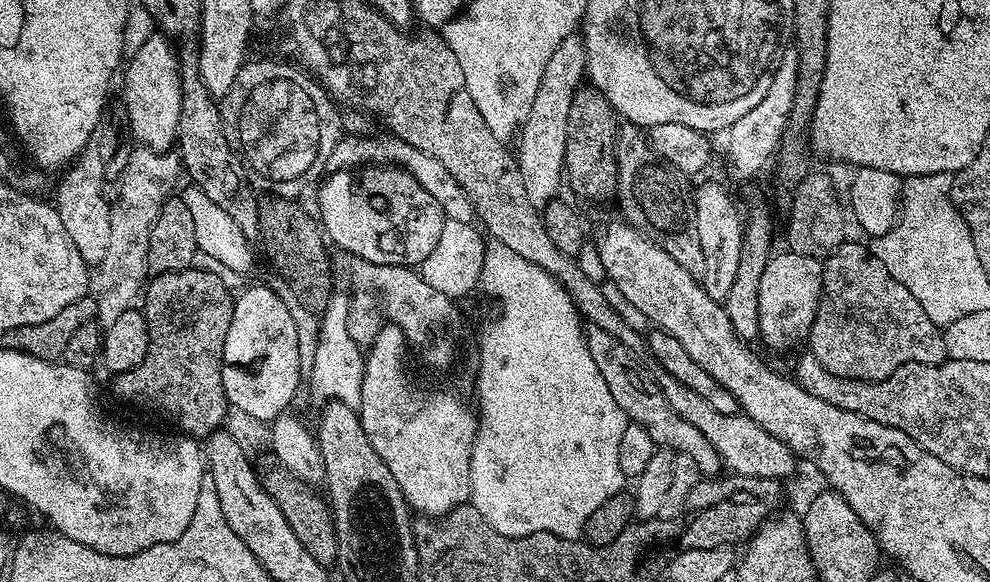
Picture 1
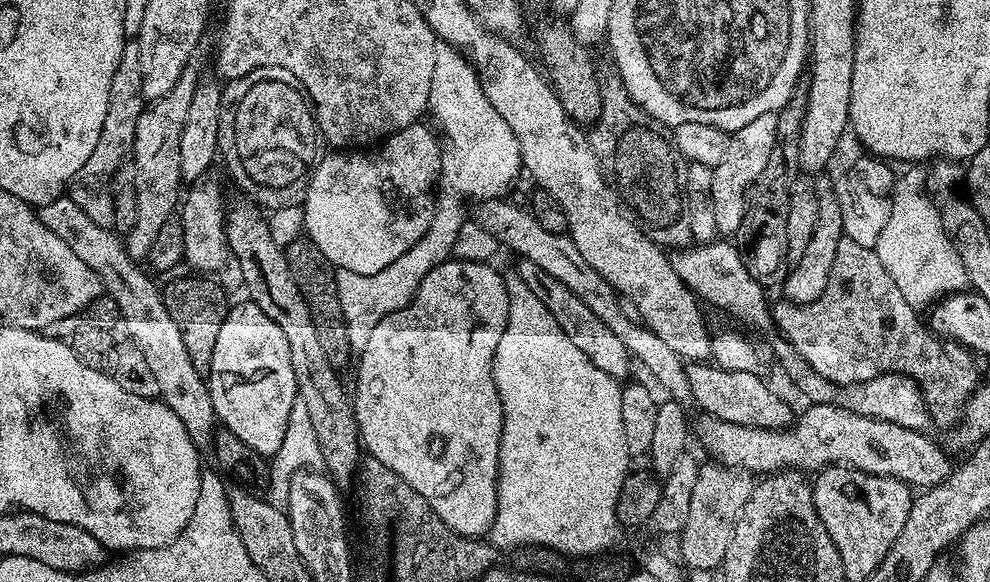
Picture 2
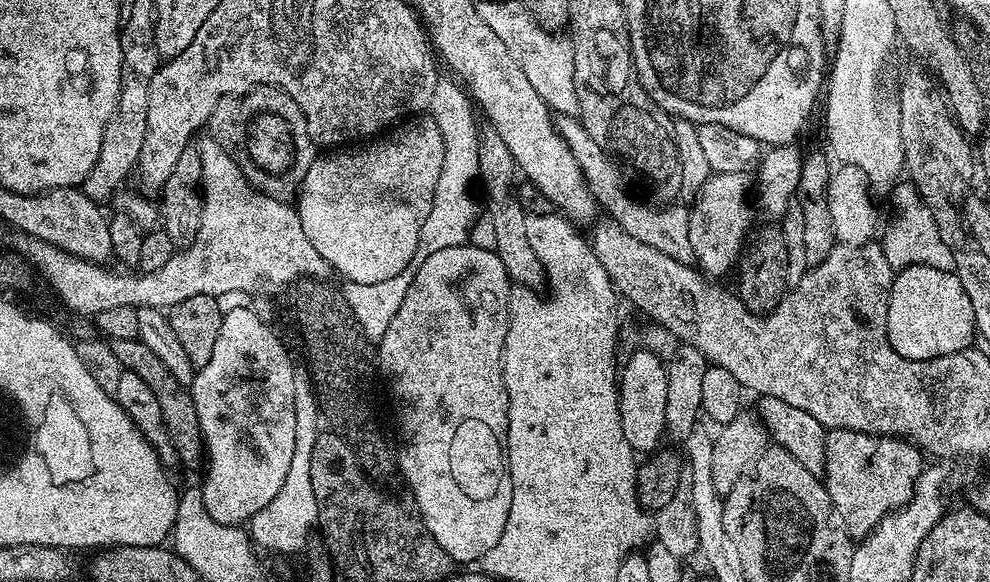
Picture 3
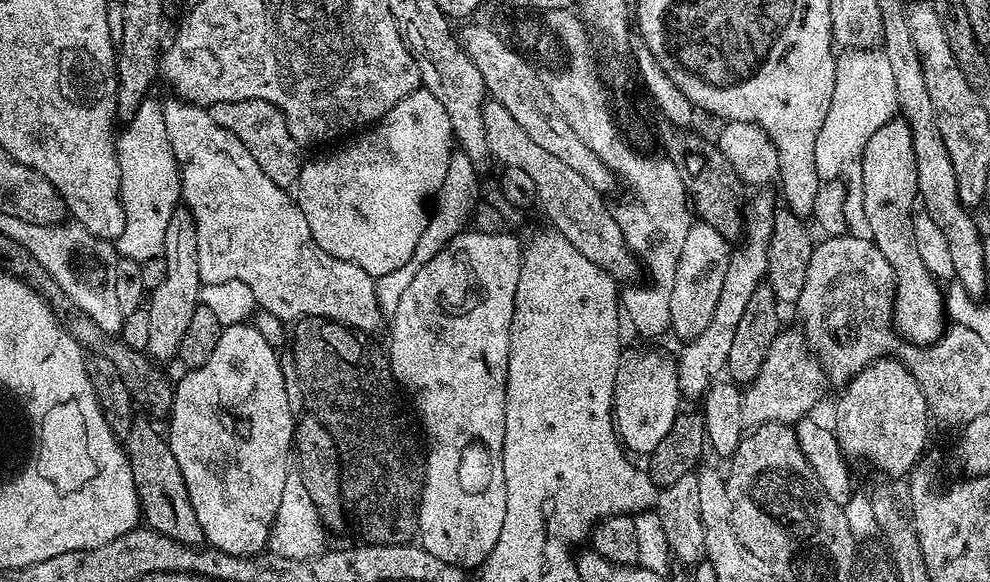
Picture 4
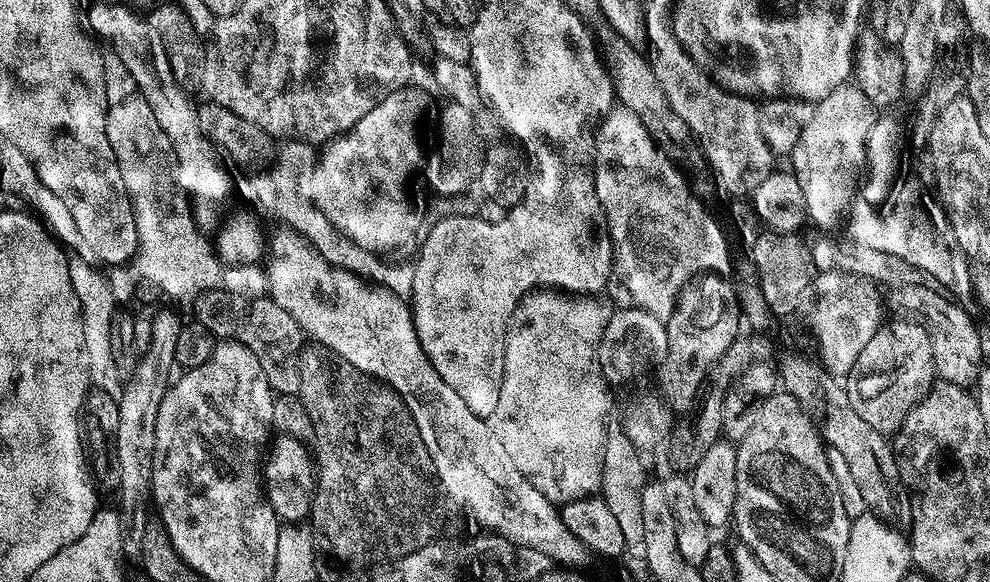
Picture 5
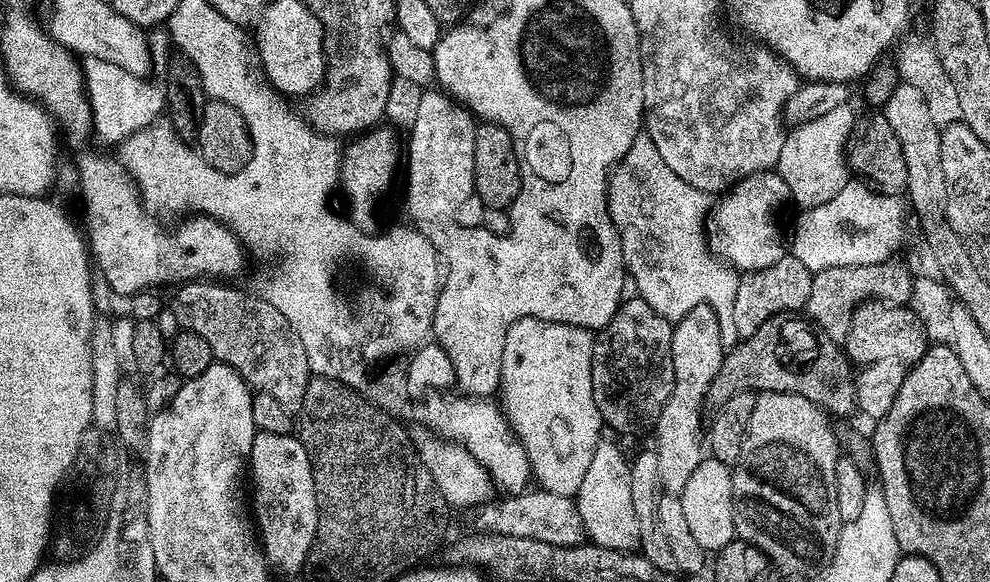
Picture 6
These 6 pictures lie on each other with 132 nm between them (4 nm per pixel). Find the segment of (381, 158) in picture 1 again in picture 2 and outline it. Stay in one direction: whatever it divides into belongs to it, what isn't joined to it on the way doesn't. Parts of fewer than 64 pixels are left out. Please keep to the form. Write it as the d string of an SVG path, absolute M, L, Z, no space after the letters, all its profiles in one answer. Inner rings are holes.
M501 198L499 200L489 200L475 205L476 214L474 220L481 224L497 240L500 246L508 247L510 251L517 252L524 260L529 260L533 269L539 270L545 276L554 278L566 290L570 290L586 302L590 308L610 328L614 330L614 338L626 346L629 357L636 360L664 387L664 396L669 400L674 400L682 406L688 406L693 403L690 382L688 381L688 371L685 363L680 359L658 334L654 334L643 323L637 322L631 315L624 313L625 305L616 289L582 258L582 253L578 251L578 246L574 246L572 237L565 234L550 234L550 230L545 230L539 222L532 217L531 211L519 208L516 204L511 204L511 199ZM621 304L621 305L620 305ZM624 307L624 308L623 308ZM632 320L633 321L632 321ZM636 323L636 324L635 324Z

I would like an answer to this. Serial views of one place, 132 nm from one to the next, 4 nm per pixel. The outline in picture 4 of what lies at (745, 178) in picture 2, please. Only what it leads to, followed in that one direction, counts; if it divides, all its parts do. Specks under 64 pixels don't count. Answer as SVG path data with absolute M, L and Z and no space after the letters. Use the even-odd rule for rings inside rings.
M703 222L693 223L686 243L682 246L682 258L678 258L678 270L674 274L674 286L670 294L668 323L673 333L681 336L681 341L695 339L710 326L718 298L722 298L722 282L726 282L726 266L730 255L730 241L718 234L714 226Z

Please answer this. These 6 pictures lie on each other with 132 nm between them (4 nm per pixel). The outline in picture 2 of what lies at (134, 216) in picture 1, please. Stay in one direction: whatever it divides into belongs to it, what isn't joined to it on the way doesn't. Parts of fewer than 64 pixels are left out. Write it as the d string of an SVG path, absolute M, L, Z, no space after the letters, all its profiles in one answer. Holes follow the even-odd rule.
M192 66L185 68L182 78L174 82L174 90L170 90L162 98L151 101L136 123L136 137L131 150L130 163L136 171L134 186L137 187L138 214L134 226L126 233L126 249L128 257L137 262L147 261L148 251L150 246L154 246L158 230L162 230L165 222L173 219L182 196L178 142L198 83L194 68Z

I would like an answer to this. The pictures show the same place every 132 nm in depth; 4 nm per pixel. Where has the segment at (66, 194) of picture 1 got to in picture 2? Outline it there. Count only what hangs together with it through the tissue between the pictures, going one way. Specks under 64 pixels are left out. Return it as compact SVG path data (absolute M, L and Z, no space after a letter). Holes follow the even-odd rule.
M128 42L122 50L118 70L114 70L114 78L110 82L110 102L106 106L106 122L102 122L102 134L98 134L98 146L94 146L94 154L86 158L82 170L74 174L72 183L66 189L67 195L71 196L78 210L86 210L86 215L103 228L113 227L114 201L108 184L113 174L119 170L120 165L125 163L126 157L131 153L136 137L136 123L144 113L145 107L140 51L134 42Z

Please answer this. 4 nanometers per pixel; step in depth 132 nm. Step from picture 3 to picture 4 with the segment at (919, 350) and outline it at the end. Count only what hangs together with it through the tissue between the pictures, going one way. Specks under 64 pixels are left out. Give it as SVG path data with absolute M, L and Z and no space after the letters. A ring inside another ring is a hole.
M892 117L874 132L866 144L860 187L863 190L863 209L870 223L871 239L889 262L896 277L893 329L903 341L917 347L937 343L946 327L946 300L938 288L940 286L936 278L923 265L917 239L914 238L914 204L917 205L919 199L918 172L913 134L903 117Z

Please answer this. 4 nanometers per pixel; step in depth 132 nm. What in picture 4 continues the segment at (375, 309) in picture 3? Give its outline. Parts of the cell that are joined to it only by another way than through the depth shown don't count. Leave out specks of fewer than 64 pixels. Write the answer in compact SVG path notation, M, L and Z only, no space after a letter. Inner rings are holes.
M460 154L452 159L446 170L446 178L439 190L436 191L434 211L429 215L428 225L422 238L418 238L418 246L414 250L410 262L406 262L406 266L398 266L398 270L394 270L390 274L375 277L378 306L385 317L391 318L394 310L398 310L398 298L402 298L406 286L410 286L410 278L414 278L414 274L418 270L422 270L422 266L426 262L430 262L430 258L434 258L434 254L438 254L438 250L442 250L457 234L469 227L478 203L476 172L478 172L477 165L473 164L467 156Z

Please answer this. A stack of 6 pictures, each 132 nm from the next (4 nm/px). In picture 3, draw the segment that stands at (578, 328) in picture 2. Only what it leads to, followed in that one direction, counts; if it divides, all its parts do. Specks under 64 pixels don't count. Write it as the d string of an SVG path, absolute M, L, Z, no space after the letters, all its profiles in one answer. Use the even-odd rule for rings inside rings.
M488 126L485 129L480 137L478 180L481 185L484 183L484 196L488 199L487 215L492 216L494 220L495 237L497 238L495 252L498 258L502 258L502 266L506 266L506 274L513 285L539 289L546 280L546 266L544 262L540 262L539 256L532 249L532 240L528 237L531 236L530 229L526 226L526 213L514 191L512 179L518 176L516 163L510 150L506 150L506 142L502 142L495 128Z

